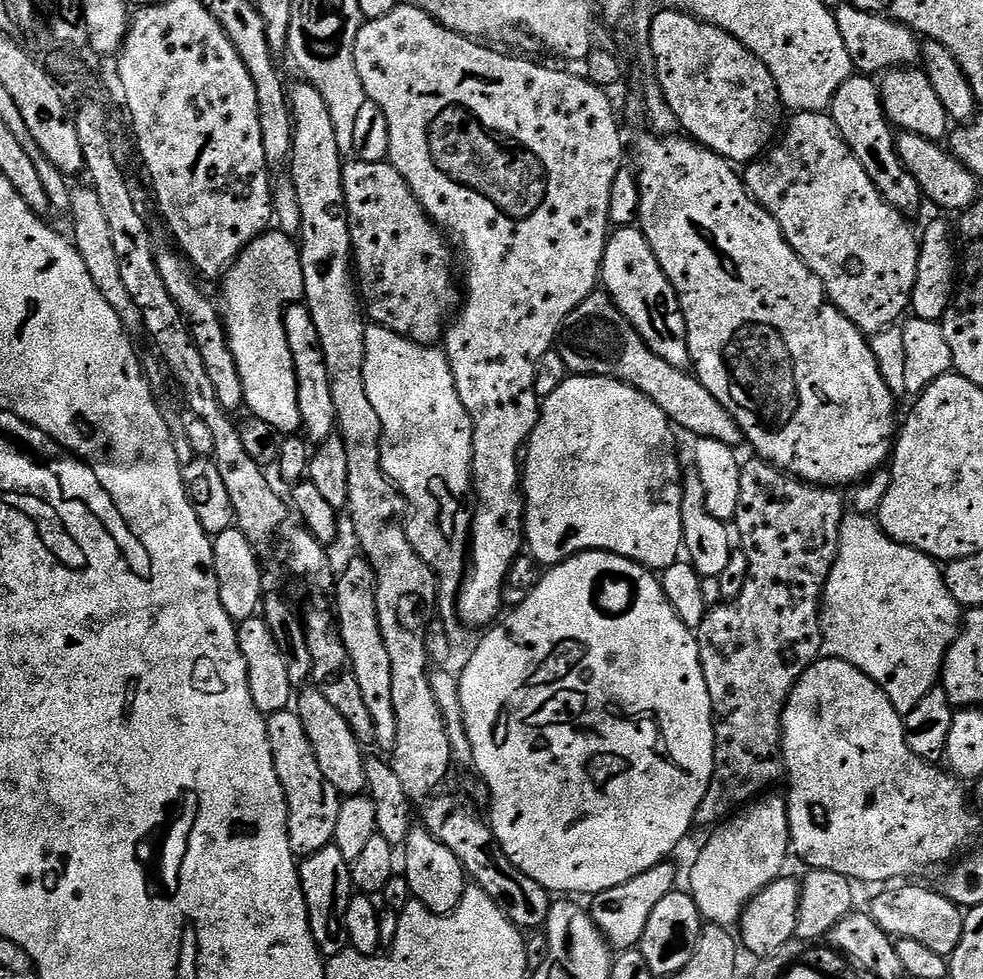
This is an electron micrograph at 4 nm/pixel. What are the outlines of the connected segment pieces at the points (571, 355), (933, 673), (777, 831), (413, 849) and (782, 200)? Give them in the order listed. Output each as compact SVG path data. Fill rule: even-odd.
M603 290L591 292L568 316L568 323L564 325L558 337L558 351L569 373L578 376L613 376L616 380L642 390L654 403L662 406L662 410L677 429L685 428L686 431L693 432L693 437L714 438L718 442L726 442L733 446L745 443L738 422L734 422L734 418L724 409L722 402L718 402L718 398L714 398L714 394L710 394L710 390L706 390L706 386L702 386L702 382L696 379L695 375L689 374L683 368L670 366L670 362L658 358L654 350L650 350L647 342L640 337L638 330L634 330L632 323L620 313L612 297Z
M848 514L845 515L842 522L838 558L834 562L830 578L824 587L820 621L822 622L822 634L824 635L824 641L820 647L821 653L827 659L850 662L850 666L862 670L862 674L869 676L887 694L894 706L894 710L898 710L901 716L906 717L910 714L910 710L914 710L914 706L918 706L918 702L922 702L922 698L926 698L926 694L930 694L932 688L937 687L940 671L944 669L944 659L948 653L948 648L955 642L956 635L958 635L962 627L962 609L960 603L950 594L950 590L944 581L941 565L937 561L910 546L894 542L881 530L879 523L871 515Z
M765 795L759 802L749 803L746 810L733 815L727 822L721 823L709 835L708 845L699 855L692 872L687 873L686 880L689 884L687 887L696 900L697 906L700 908L700 915L704 917L705 921L725 926L739 925L745 908L752 903L753 898L767 884L773 884L775 880L781 879L783 872L780 871L783 870L788 856L790 857L792 835L788 829L788 801L783 795L772 795Z
M416 826L408 836L407 843L402 846L402 868L403 864L402 875L409 882L411 899L422 902L422 906L434 914L451 916L458 902L462 902L464 890L470 884L464 864L454 851L432 836L424 826Z
M798 112L791 118L788 133L785 136L783 133L775 146L743 169L742 179L748 195L775 218L786 242L790 242L802 262L824 283L827 299L842 315L865 334L891 328L910 308L918 274L918 232L908 225L909 217L905 213L882 198L828 112Z

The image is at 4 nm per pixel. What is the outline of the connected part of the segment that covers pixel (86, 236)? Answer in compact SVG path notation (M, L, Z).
M91 186L76 188L72 192L72 232L78 254L82 254L82 260L86 262L86 268L90 270L90 278L94 278L94 284L98 290L102 290L102 296L122 318L125 329L139 329L142 325L142 314L138 306L134 306L134 298L126 291L126 285L122 283L122 273L118 267L118 257L114 251L114 241L110 239L110 225L106 223L106 217L102 214L102 202L98 202L98 194Z

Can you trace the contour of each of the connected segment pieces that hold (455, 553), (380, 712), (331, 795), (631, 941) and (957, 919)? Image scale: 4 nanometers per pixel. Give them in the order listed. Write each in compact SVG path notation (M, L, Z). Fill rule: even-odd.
M374 323L365 327L364 341L366 394L370 397L378 418L382 418L384 431L380 443L380 461L384 473L404 493L410 509L410 519L406 524L408 537L422 562L426 562L426 566L430 566L436 576L439 603L455 605L460 594L460 584L464 580L472 531L472 416L466 406L462 406L462 398L458 398L452 367L447 355L439 347L416 344L405 336L394 334L394 330L386 330Z
M362 556L352 559L336 584L336 621L340 637L352 662L352 672L358 678L362 698L374 719L373 743L381 753L391 754L397 748L397 718L393 708L393 683L391 681L390 654L378 626L377 578L374 570Z
M296 710L271 713L267 722L270 750L274 754L278 778L288 803L288 833L292 853L297 858L307 858L333 843L342 795L322 774L302 718Z
M674 863L656 864L650 870L638 874L633 880L622 882L622 886L597 892L591 897L591 918L613 949L632 950L639 945L654 906L658 906L658 902L662 902L662 898L666 898L666 894L670 894L677 887L676 876L678 869Z
M888 886L872 900L870 915L887 936L896 940L914 938L914 942L922 942L934 954L951 957L954 950L958 950L958 942L962 942L964 933L964 917L960 905L949 900L943 891L931 892L928 888L900 888L904 886Z

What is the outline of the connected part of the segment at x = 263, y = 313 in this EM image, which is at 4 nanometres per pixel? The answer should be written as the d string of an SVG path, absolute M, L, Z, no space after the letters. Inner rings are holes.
M279 230L261 232L224 273L222 283L224 330L242 378L247 411L252 411L249 413L255 419L269 424L277 433L287 433L290 392L276 388L276 360L272 355L276 352L278 334L284 330L285 308L304 300L304 275L297 241Z

